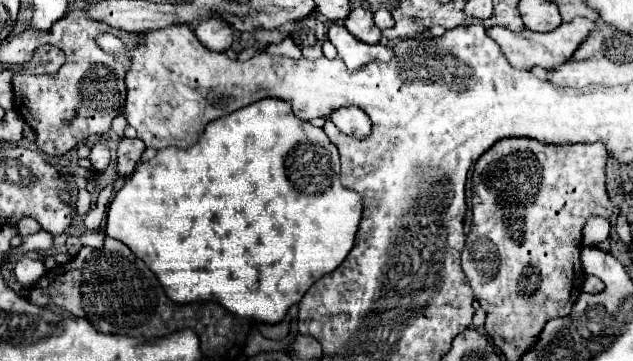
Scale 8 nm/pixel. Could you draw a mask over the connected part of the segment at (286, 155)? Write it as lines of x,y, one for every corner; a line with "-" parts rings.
262,99
256,101
240,111
234,111
232,115
226,115
224,119
216,119
206,125
204,135
200,141
188,149
178,147
166,147
160,149
154,159
142,163
132,177
126,179
126,185
116,193
108,207
108,223
106,223
106,235
116,237
124,245
130,247
130,251
140,257
146,267
158,275
166,295
176,303
192,303
192,301
218,301
222,307
226,307
230,313
242,319
258,319
262,323
280,323
286,317
286,311
296,305
304,293
310,289
310,285
320,279
322,275
334,271
336,265
340,265
348,251
354,245
354,235
358,229
358,221
362,215
362,199
358,193
344,189
338,179
340,173
340,159
338,149
334,143
326,137
326,133
318,127
312,127
306,121
300,121
294,117
290,105
280,99

